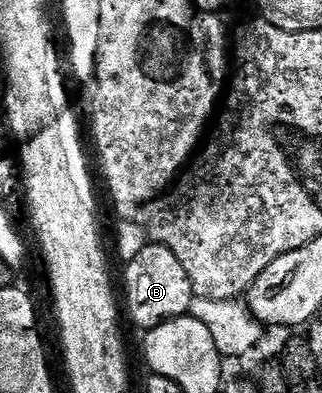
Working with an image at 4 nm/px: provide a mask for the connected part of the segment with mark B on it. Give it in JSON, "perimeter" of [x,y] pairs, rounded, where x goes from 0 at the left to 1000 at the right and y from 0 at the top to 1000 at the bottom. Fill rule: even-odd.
{"perimeter":[[[453,618],[413,659],[385,677],[388,684],[388,766],[401,774],[401,796],[413,817],[441,842],[488,837],[525,817],[547,817],[553,807],[578,804],[606,753],[599,723],[556,659],[516,628],[484,618]]]}

